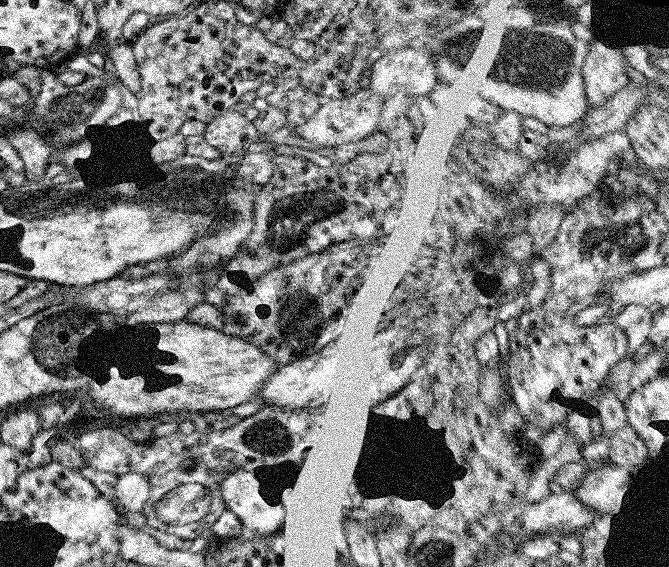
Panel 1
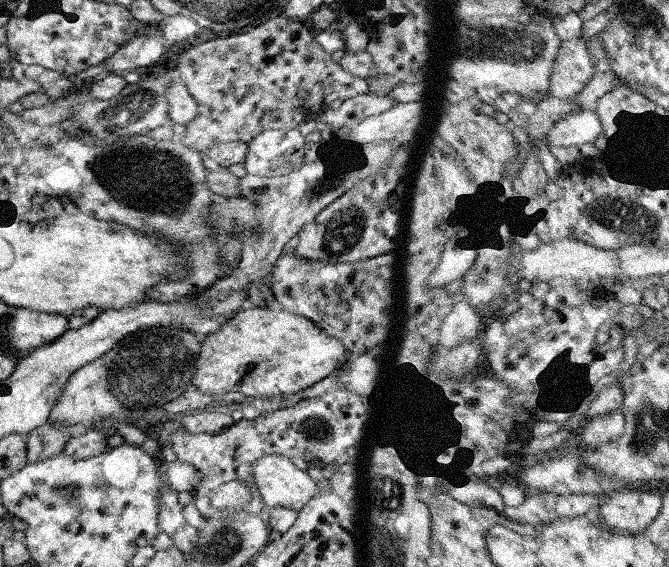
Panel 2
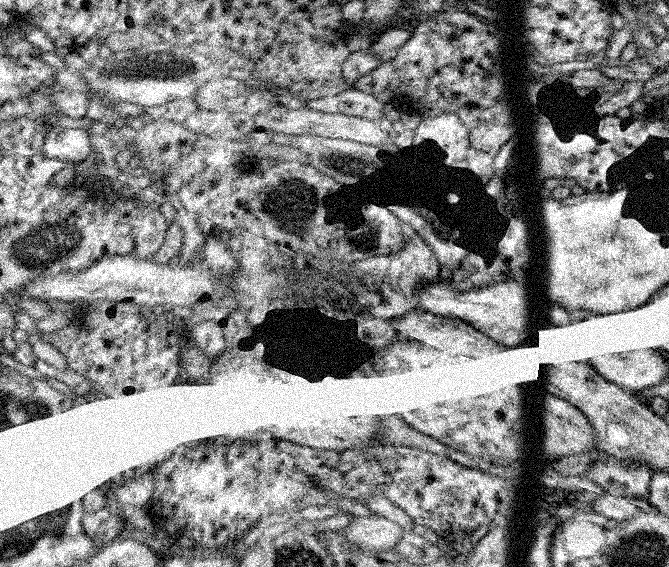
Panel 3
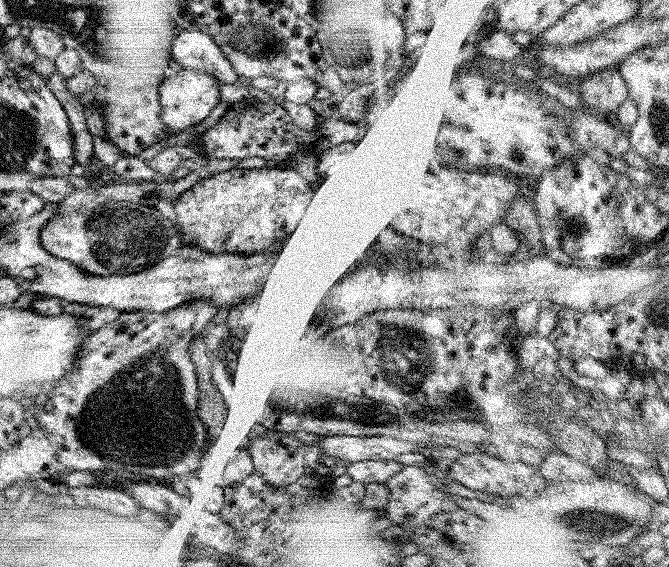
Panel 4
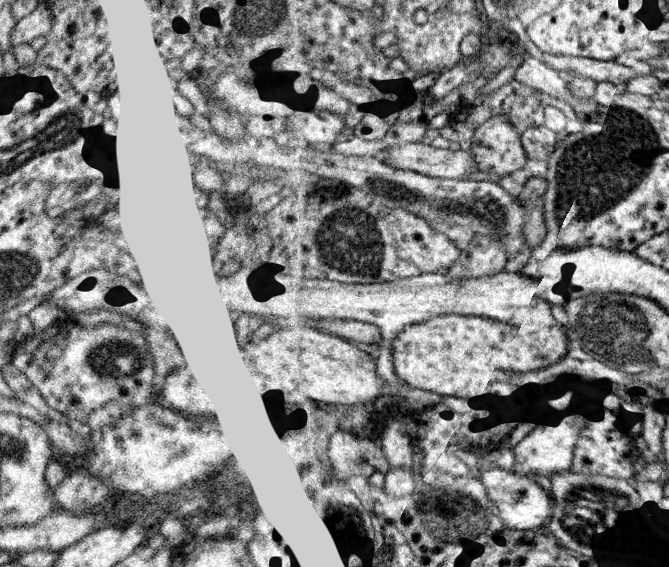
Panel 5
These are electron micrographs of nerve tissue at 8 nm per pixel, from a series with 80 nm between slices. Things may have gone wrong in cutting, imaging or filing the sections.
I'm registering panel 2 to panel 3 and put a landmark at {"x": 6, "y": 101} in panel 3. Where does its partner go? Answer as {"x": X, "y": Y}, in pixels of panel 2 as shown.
{"x": 632, "y": 78}

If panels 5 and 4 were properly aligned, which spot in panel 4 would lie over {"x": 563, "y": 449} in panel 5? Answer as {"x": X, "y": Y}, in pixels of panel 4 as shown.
{"x": 169, "y": 108}

